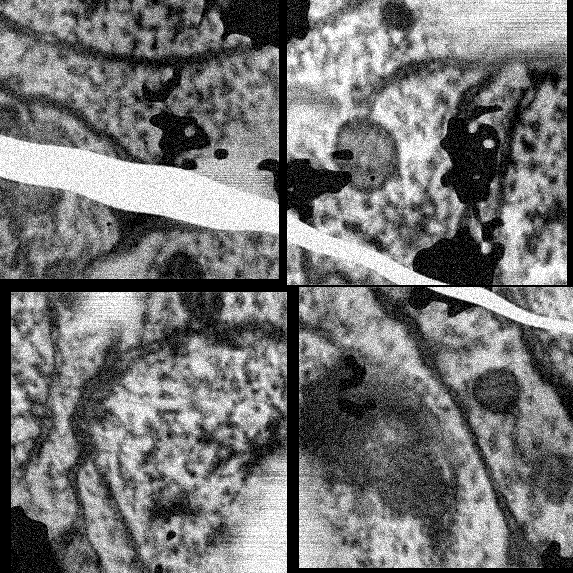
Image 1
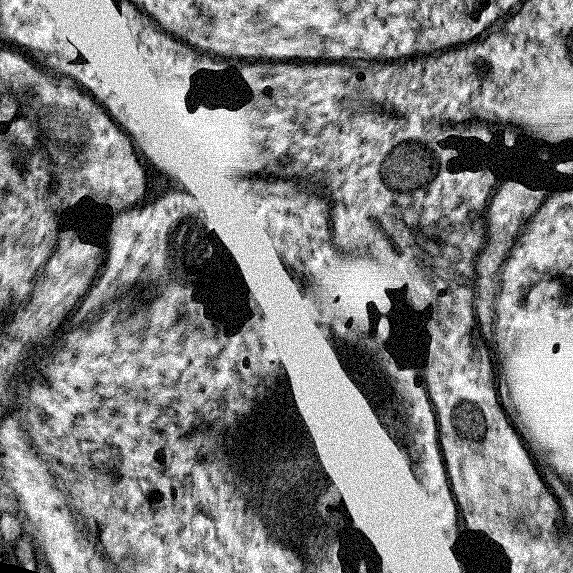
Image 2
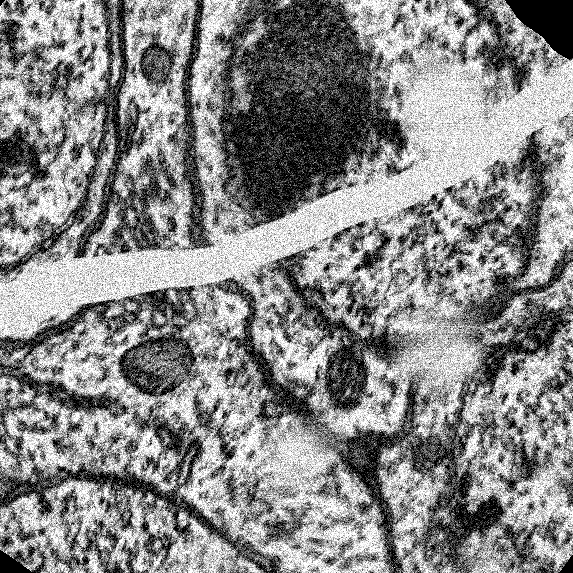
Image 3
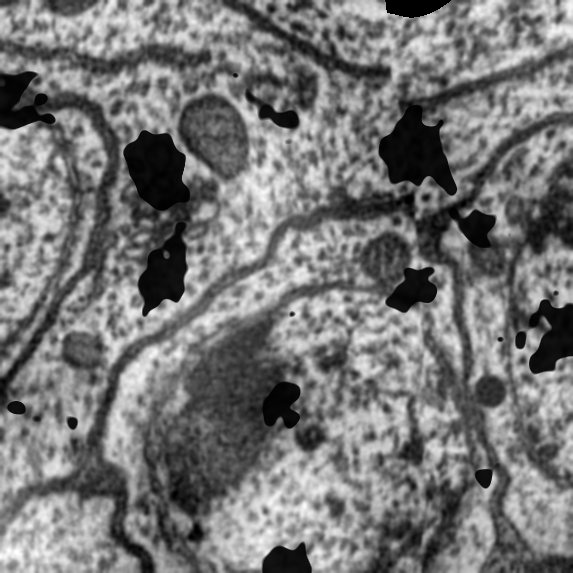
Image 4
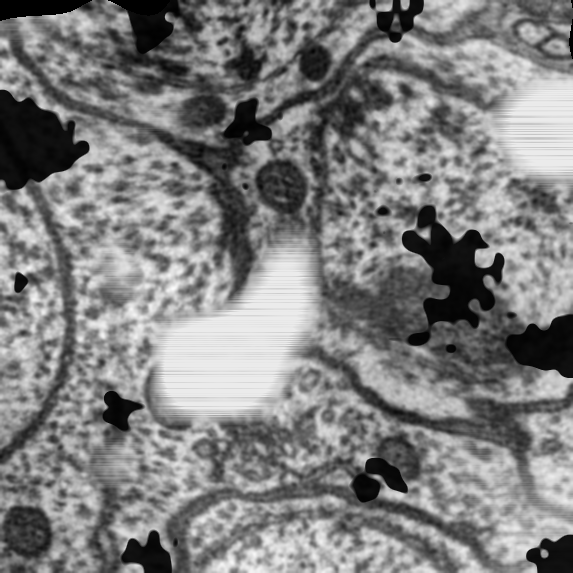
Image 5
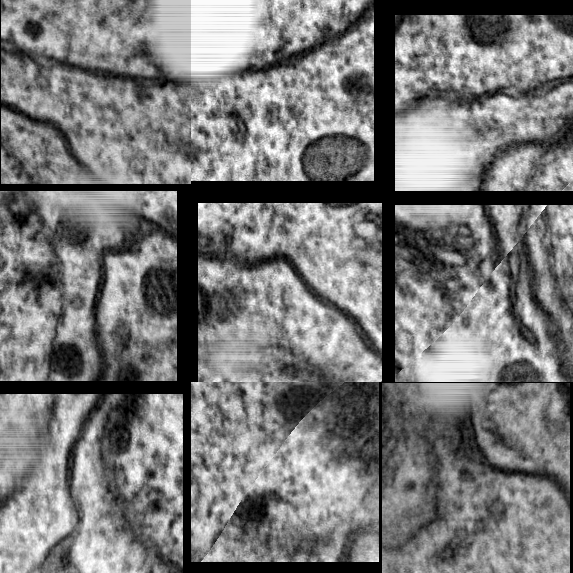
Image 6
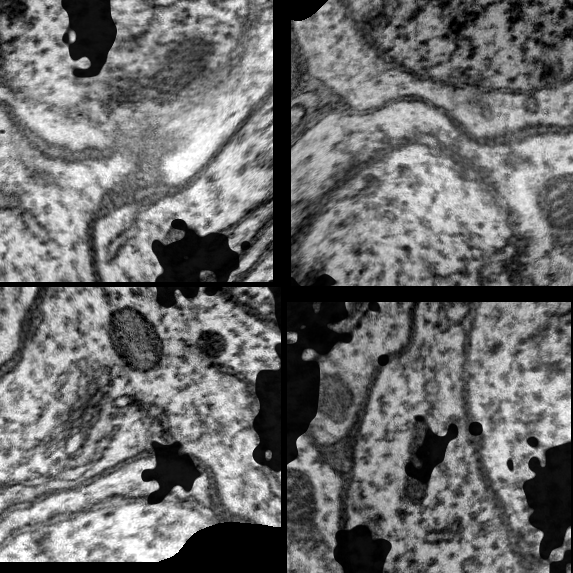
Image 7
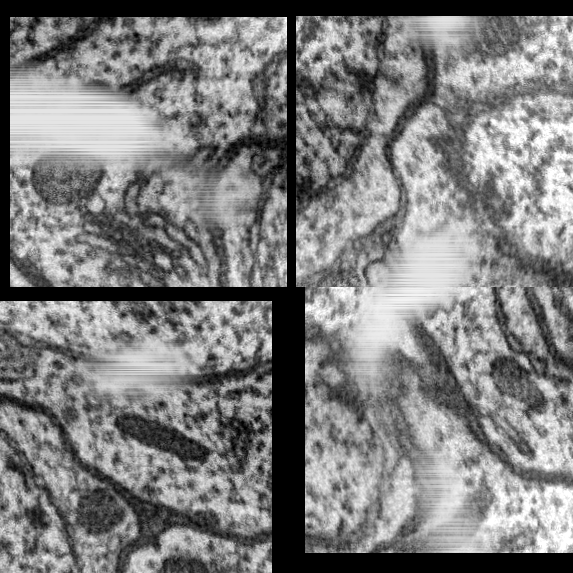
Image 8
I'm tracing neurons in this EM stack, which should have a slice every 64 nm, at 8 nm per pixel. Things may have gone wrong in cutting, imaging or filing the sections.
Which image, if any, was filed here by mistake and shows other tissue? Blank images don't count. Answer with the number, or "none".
none

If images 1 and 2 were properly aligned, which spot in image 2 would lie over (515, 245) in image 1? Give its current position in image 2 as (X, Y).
(509, 291)

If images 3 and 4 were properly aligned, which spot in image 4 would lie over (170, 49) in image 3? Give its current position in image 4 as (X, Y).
(88, 374)

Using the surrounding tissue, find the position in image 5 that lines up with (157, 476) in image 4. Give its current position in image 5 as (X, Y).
(503, 381)

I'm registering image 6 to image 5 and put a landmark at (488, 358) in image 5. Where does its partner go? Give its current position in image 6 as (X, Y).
(389, 454)

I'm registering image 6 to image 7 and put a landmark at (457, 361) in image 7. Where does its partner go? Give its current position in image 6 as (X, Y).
(78, 74)

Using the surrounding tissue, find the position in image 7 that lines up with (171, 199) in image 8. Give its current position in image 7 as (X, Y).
(136, 430)

